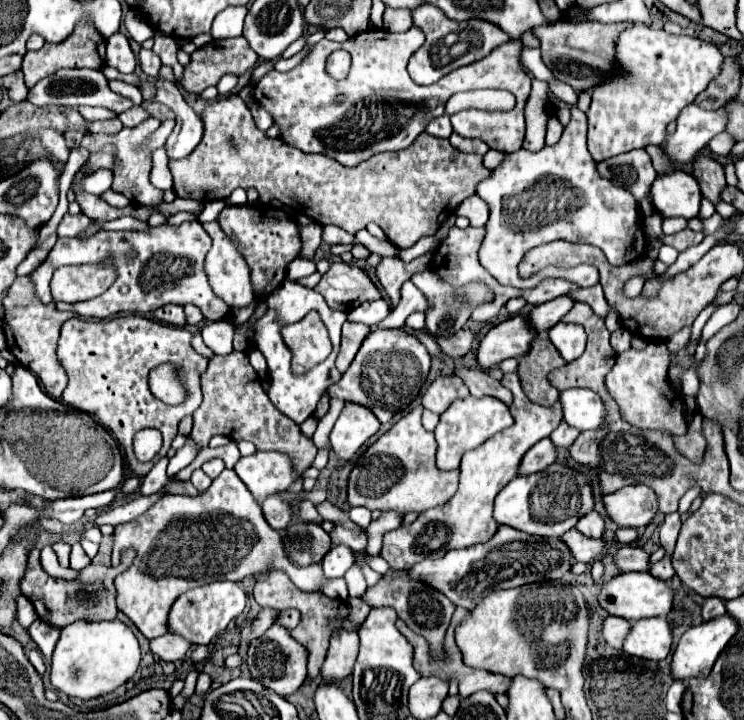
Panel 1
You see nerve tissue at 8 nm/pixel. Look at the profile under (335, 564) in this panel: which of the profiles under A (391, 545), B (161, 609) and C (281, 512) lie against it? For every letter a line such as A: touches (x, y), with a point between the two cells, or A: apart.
A: apart
B: touches (322, 570)
C: apart

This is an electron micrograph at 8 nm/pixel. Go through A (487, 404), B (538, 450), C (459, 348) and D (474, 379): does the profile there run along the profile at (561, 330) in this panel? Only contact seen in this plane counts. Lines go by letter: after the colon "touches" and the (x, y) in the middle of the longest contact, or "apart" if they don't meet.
A: apart
B: apart
C: apart
D: apart

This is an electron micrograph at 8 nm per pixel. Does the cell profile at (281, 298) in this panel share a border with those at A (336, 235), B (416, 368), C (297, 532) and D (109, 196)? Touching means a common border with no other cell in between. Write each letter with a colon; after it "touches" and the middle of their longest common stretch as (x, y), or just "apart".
A: apart
B: touches (333, 384)
C: apart
D: apart

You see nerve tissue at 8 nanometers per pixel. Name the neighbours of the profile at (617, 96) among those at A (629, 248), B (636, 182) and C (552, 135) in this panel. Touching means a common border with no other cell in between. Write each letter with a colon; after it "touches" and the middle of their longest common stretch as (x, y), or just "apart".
A: touches (586, 140)
B: touches (621, 153)
C: apart

